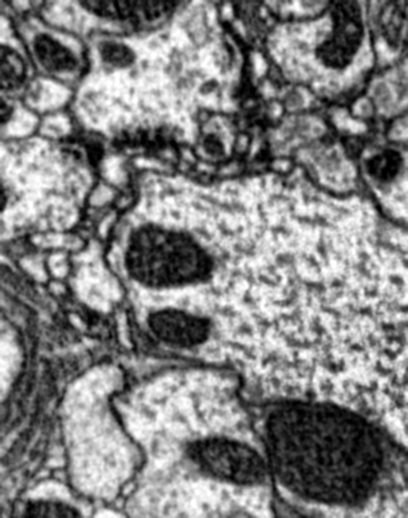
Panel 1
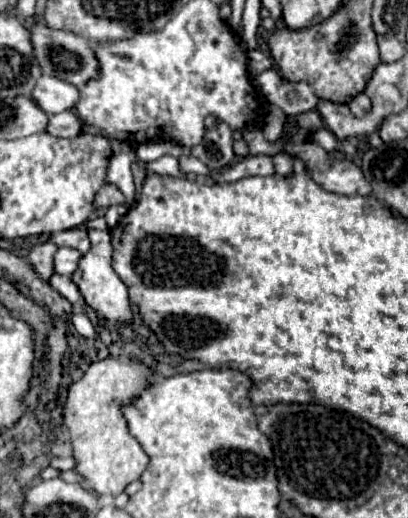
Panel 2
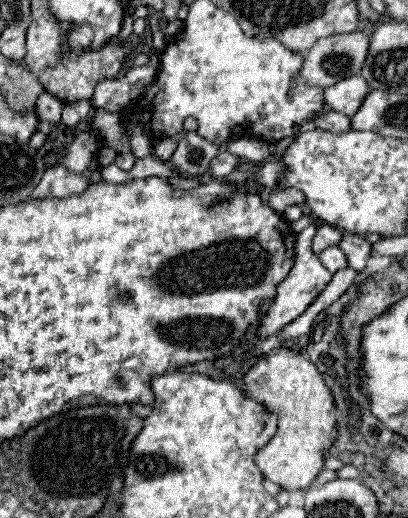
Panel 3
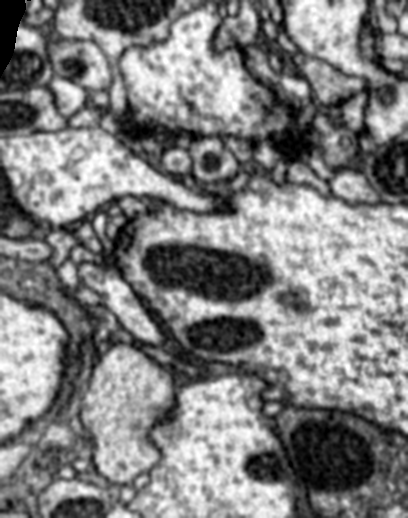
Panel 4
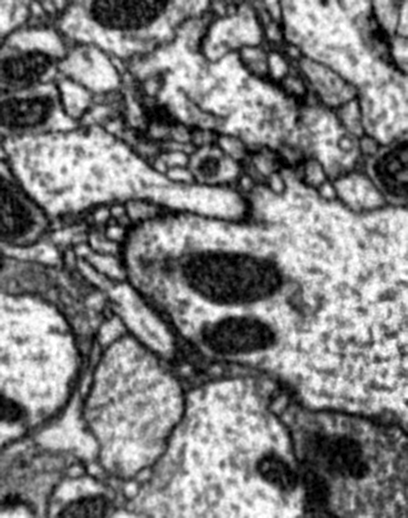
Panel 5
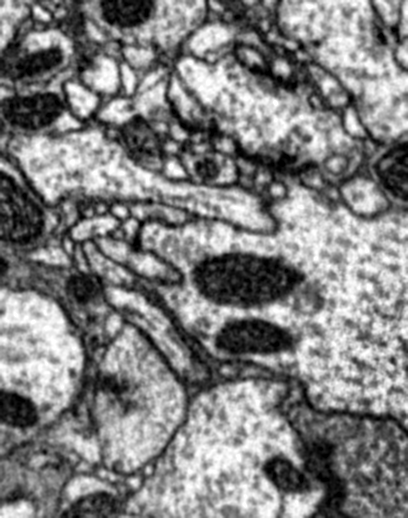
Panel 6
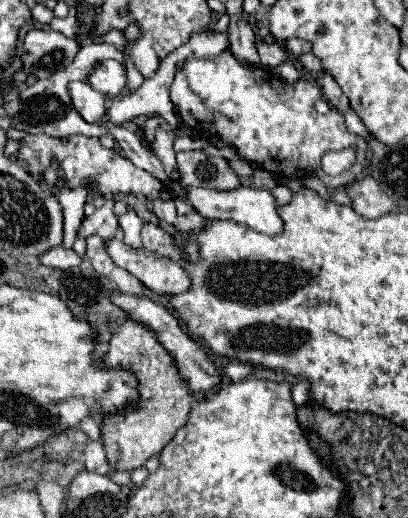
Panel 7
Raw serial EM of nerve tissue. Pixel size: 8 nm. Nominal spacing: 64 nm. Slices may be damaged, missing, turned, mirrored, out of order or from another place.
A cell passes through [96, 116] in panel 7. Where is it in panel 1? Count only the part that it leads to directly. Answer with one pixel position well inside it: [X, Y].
[46, 94]

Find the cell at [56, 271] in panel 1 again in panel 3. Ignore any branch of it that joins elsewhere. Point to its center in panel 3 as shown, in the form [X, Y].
[333, 259]

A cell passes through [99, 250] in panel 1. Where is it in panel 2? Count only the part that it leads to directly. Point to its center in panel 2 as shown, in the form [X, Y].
[102, 289]

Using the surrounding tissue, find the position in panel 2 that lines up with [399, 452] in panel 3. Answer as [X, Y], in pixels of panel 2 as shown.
[8, 452]

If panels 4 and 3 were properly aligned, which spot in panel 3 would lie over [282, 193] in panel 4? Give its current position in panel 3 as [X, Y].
[125, 193]

